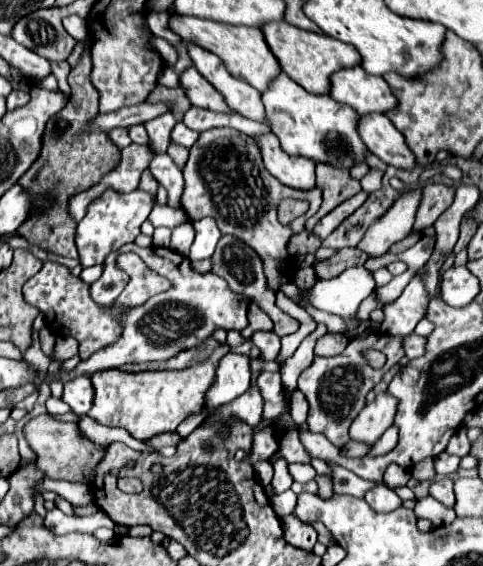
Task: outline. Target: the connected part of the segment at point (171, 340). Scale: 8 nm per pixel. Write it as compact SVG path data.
M131 243L131 245L123 245L115 253L107 255L107 259L103 263L103 275L95 283L89 285L91 299L95 303L111 305L128 283L129 275L125 271L115 269L115 257L119 253L125 253L125 251L137 253L151 271L155 271L157 275L169 279L171 287L165 293L159 293L153 299L149 299L145 305L131 309L125 315L121 339L117 343L113 343L111 347L105 347L103 351L93 353L91 359L81 361L75 367L75 371L61 375L63 383L71 381L75 375L89 375L89 373L95 373L95 371L119 369L125 363L169 359L169 357L177 355L179 351L191 349L197 343L205 341L217 327L243 331L249 325L249 321L247 321L249 299L245 295L239 295L239 293L231 291L227 287L227 281L219 279L213 273L201 275L201 273L193 271L187 257L183 257L183 255L171 251L171 249L163 249L163 247L147 247L147 249L143 249L143 247L137 247L135 243Z

